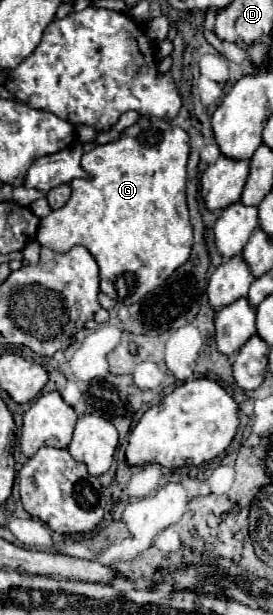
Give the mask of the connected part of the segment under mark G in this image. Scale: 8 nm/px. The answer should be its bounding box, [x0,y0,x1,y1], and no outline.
[37,117,193,305]

